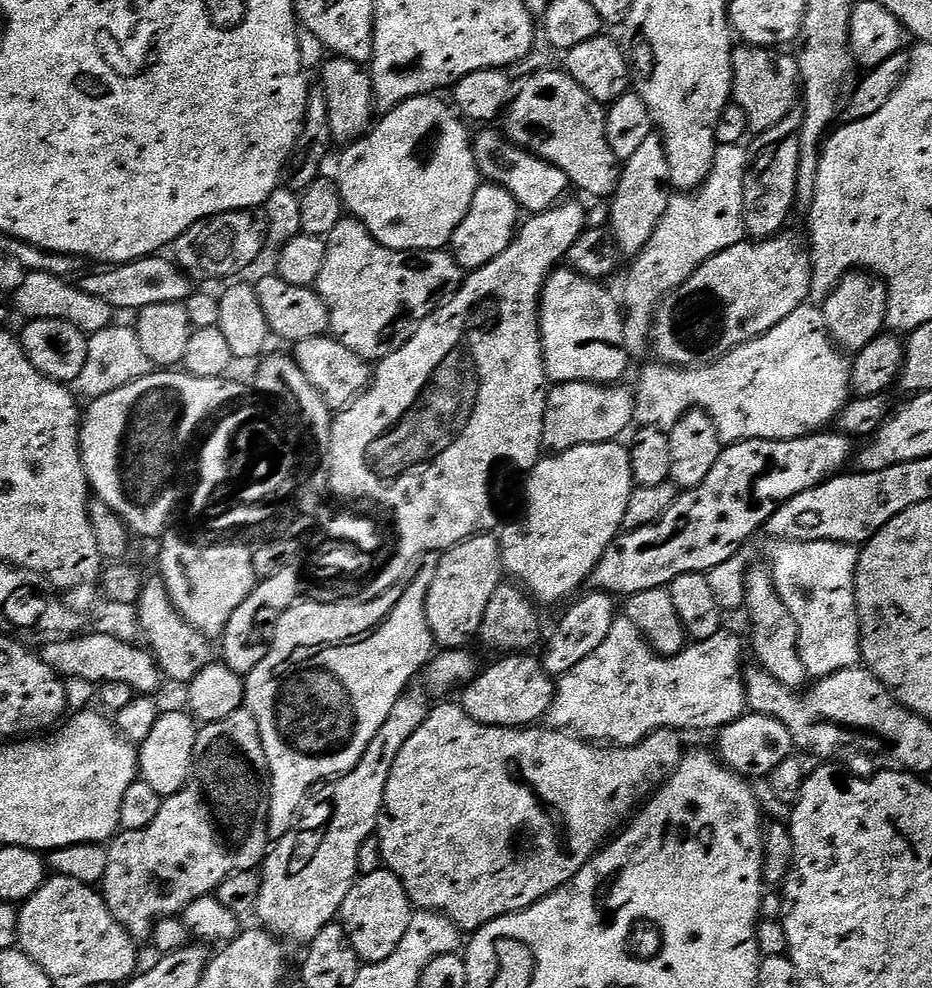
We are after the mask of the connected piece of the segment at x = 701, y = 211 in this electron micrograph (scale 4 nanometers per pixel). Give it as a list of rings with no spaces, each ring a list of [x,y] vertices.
[[[740,144],[717,147],[714,166],[706,182],[694,192],[669,195],[666,214],[654,230],[650,242],[631,261],[632,269],[624,280],[624,337],[629,357],[650,352],[650,325],[661,300],[680,288],[714,254],[745,239],[742,186],[748,165],[747,151]]]

